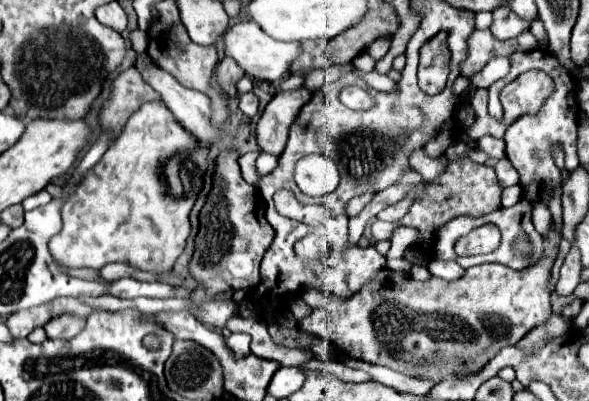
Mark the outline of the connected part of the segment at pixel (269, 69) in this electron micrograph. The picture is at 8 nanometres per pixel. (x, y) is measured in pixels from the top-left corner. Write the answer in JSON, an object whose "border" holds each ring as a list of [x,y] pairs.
{"border":[[[246,20],[246,22],[240,22],[232,28],[228,28],[224,34],[224,44],[226,44],[224,52],[228,56],[232,56],[246,70],[248,76],[252,76],[256,80],[268,80],[268,82],[282,80],[290,72],[292,62],[300,56],[300,50],[302,50],[302,46],[298,42],[274,40],[272,36],[264,34],[264,30],[260,30],[260,26],[256,26],[256,22],[252,22],[252,20]]]}

